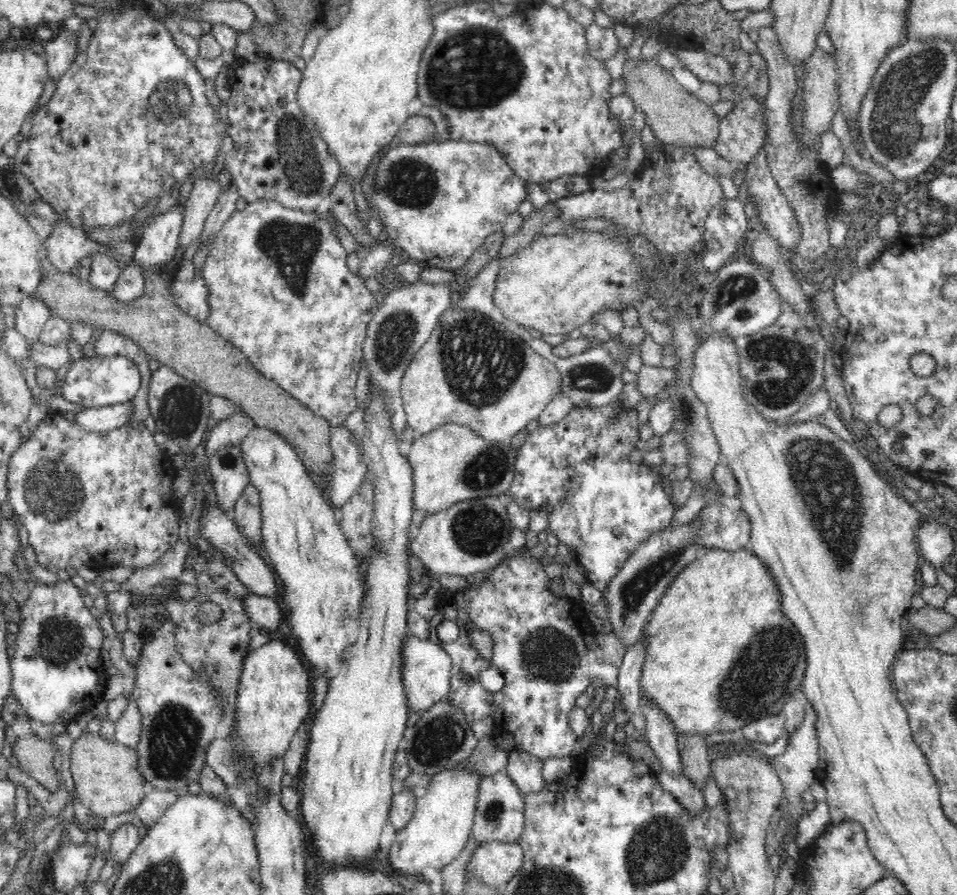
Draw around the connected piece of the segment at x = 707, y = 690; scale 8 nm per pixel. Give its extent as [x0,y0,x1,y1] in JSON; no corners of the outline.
[640,547,806,735]

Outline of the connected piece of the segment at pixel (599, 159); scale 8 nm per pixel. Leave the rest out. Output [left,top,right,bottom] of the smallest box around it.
[417,2,625,186]

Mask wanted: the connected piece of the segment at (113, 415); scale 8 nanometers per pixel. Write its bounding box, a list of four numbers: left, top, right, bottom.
[71,401,134,433]

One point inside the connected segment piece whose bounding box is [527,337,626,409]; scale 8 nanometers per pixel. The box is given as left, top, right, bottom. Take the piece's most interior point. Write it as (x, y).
(591, 379)

